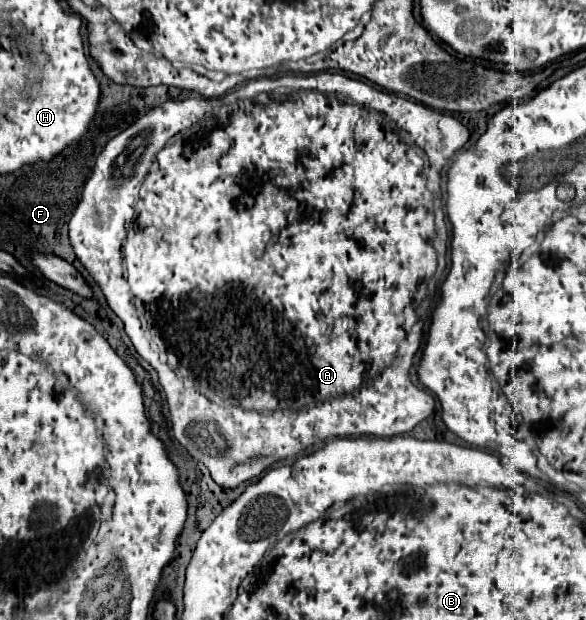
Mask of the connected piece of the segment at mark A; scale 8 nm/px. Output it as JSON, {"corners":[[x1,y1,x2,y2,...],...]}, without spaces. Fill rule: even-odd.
{"corners":[[281,73,277,77,247,81,233,93,217,99,189,97,183,101,165,101,135,119,125,131,115,135,105,145,69,221,71,247,83,267,101,287,109,307,123,321,125,333,133,341,137,353,157,371,169,403,169,421,175,439,191,453,193,459,201,461,209,469,215,483,233,489,261,475,273,463,333,437,391,437,409,433,417,423,433,413,435,399,409,379,413,355,420,348,424,336,424,323,420,319,417,321,413,303,427,297,427,283,437,269,433,239,437,239,435,243,445,243,445,239,448,239,445,213,441,209,441,169,467,141,469,129,455,117,429,109,421,103,413,103,395,93,387,93,361,80,345,77,341,73]]}

